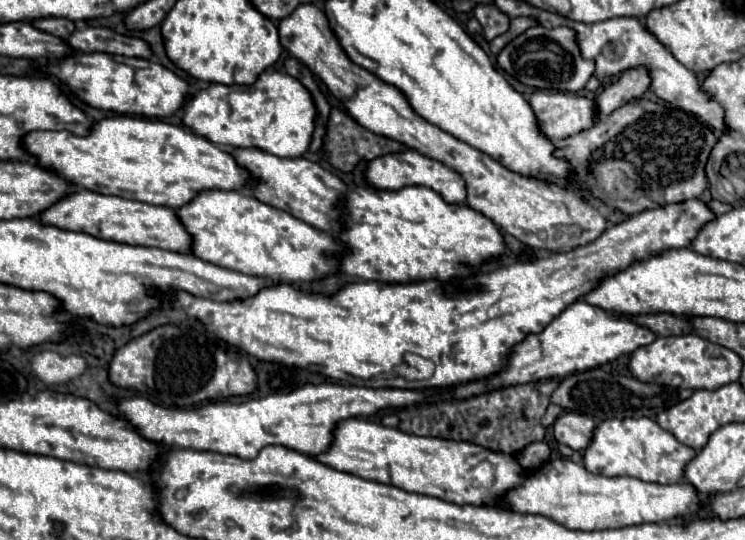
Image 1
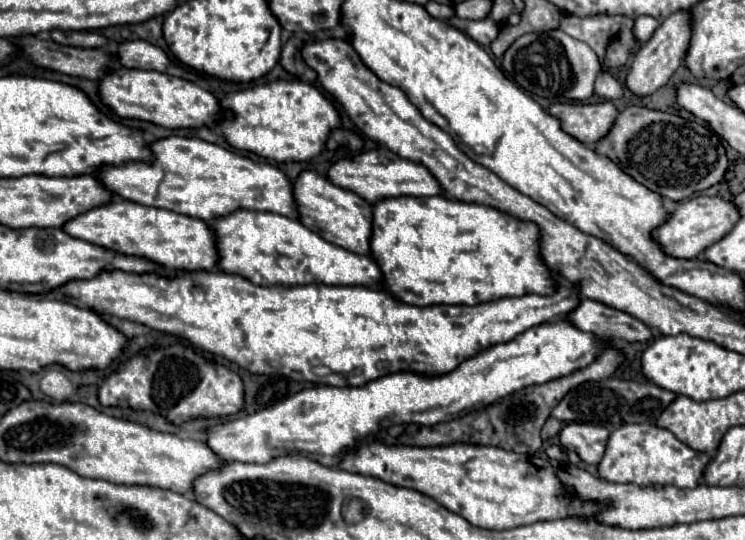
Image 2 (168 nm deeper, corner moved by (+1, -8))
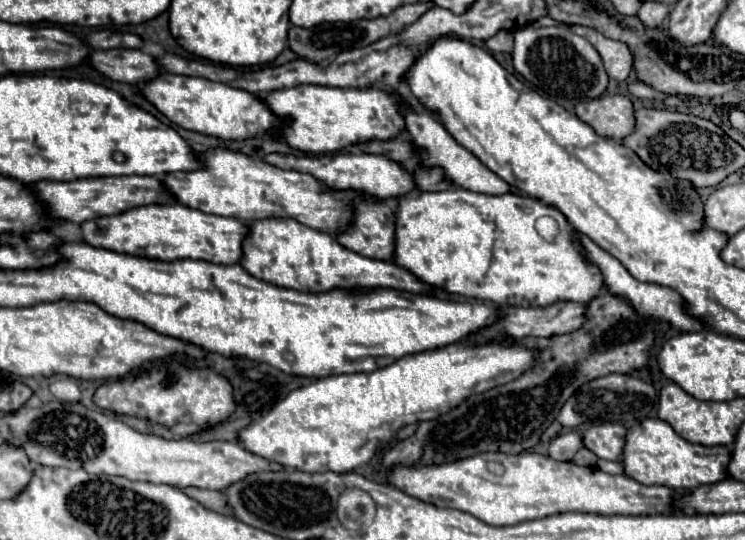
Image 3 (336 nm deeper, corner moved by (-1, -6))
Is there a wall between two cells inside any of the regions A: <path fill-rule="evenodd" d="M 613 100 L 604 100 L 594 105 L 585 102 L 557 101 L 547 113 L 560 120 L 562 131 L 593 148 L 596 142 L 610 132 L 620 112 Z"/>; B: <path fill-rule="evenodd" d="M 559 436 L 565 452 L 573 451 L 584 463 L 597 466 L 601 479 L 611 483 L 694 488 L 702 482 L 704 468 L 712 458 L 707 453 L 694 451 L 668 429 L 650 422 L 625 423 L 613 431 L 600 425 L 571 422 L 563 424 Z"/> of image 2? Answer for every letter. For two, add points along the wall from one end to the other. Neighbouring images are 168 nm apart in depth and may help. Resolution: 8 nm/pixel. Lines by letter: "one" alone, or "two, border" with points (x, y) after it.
A: one
B: two, border (610, 431), (604, 452), (597, 465)

